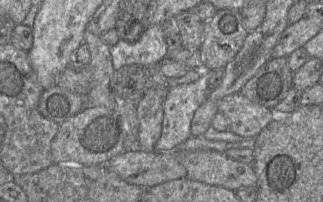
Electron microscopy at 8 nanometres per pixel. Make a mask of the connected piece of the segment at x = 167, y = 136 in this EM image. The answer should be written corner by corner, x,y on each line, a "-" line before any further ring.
202,68
195,82
178,85
169,84
163,100
161,135
155,150
174,152
174,148
191,135
191,120
197,108
206,100
209,88
208,79
213,70

